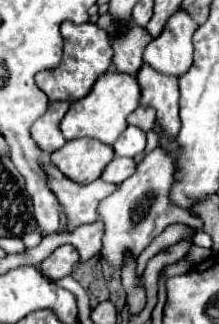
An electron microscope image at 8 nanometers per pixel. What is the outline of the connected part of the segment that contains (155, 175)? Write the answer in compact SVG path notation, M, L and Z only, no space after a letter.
M163 149L151 151L139 165L137 171L125 179L115 193L99 203L99 219L105 225L101 259L115 271L121 271L125 265L125 255L131 253L131 259L137 259L141 251L169 225L173 223L189 223L191 227L201 229L203 221L191 217L187 211L169 203L169 189L173 183L175 159L167 155Z

